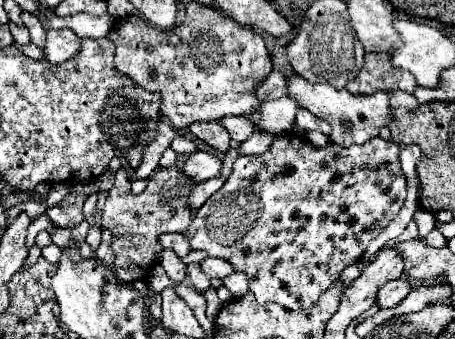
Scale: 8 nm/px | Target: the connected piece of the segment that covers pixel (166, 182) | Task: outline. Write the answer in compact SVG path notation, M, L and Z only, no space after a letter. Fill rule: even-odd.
M180 166L158 168L148 178L148 188L134 196L130 192L126 172L122 168L116 172L116 182L108 190L108 198L102 208L102 228L112 232L112 252L116 256L114 272L122 282L146 280L162 254L162 246L158 246L156 238L166 232L184 232L188 228L194 212L186 206L186 202L194 186L196 184L182 174Z

